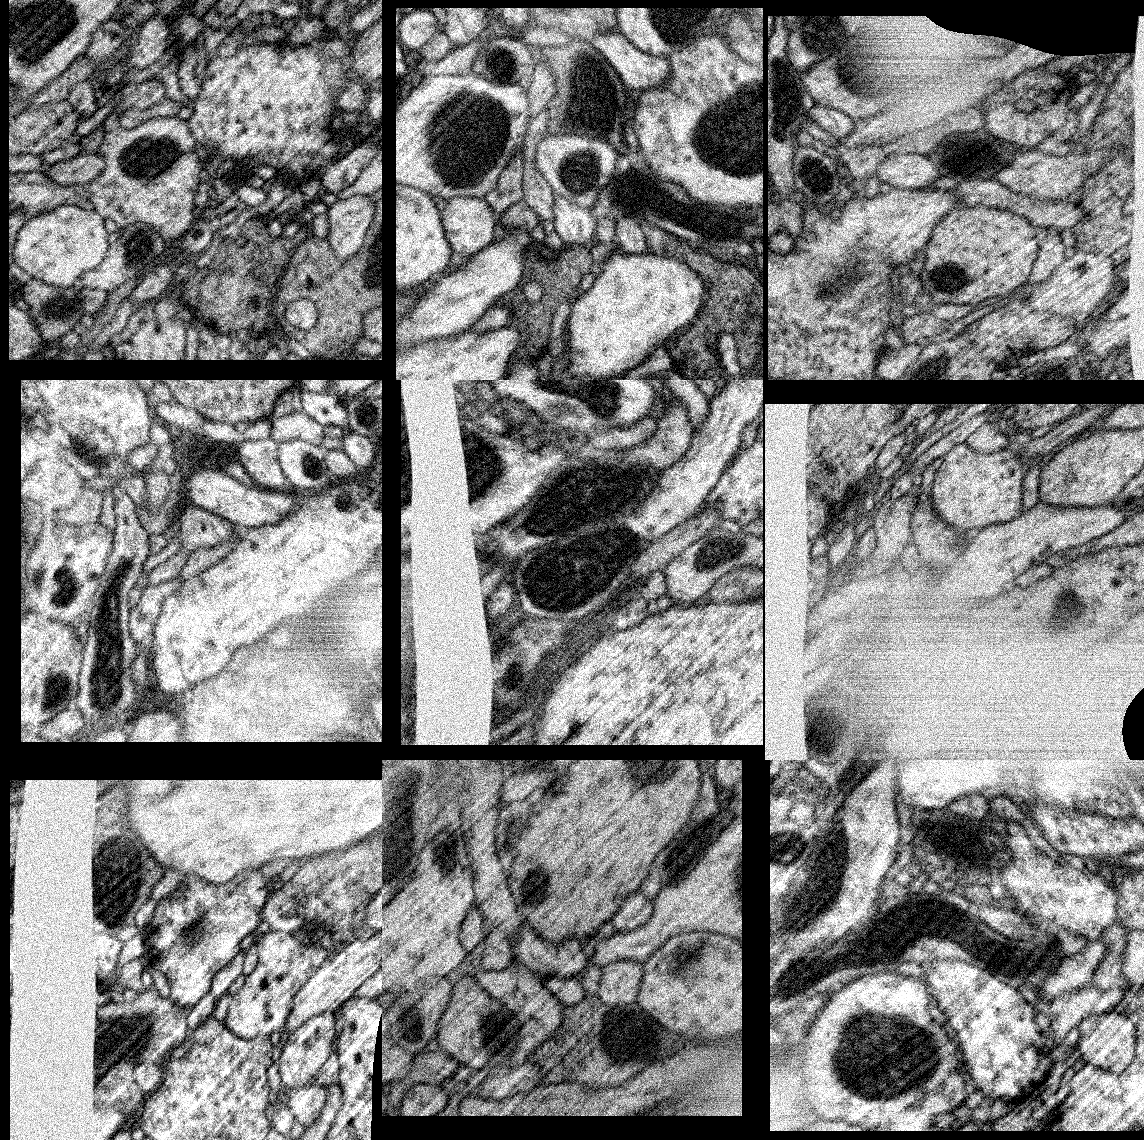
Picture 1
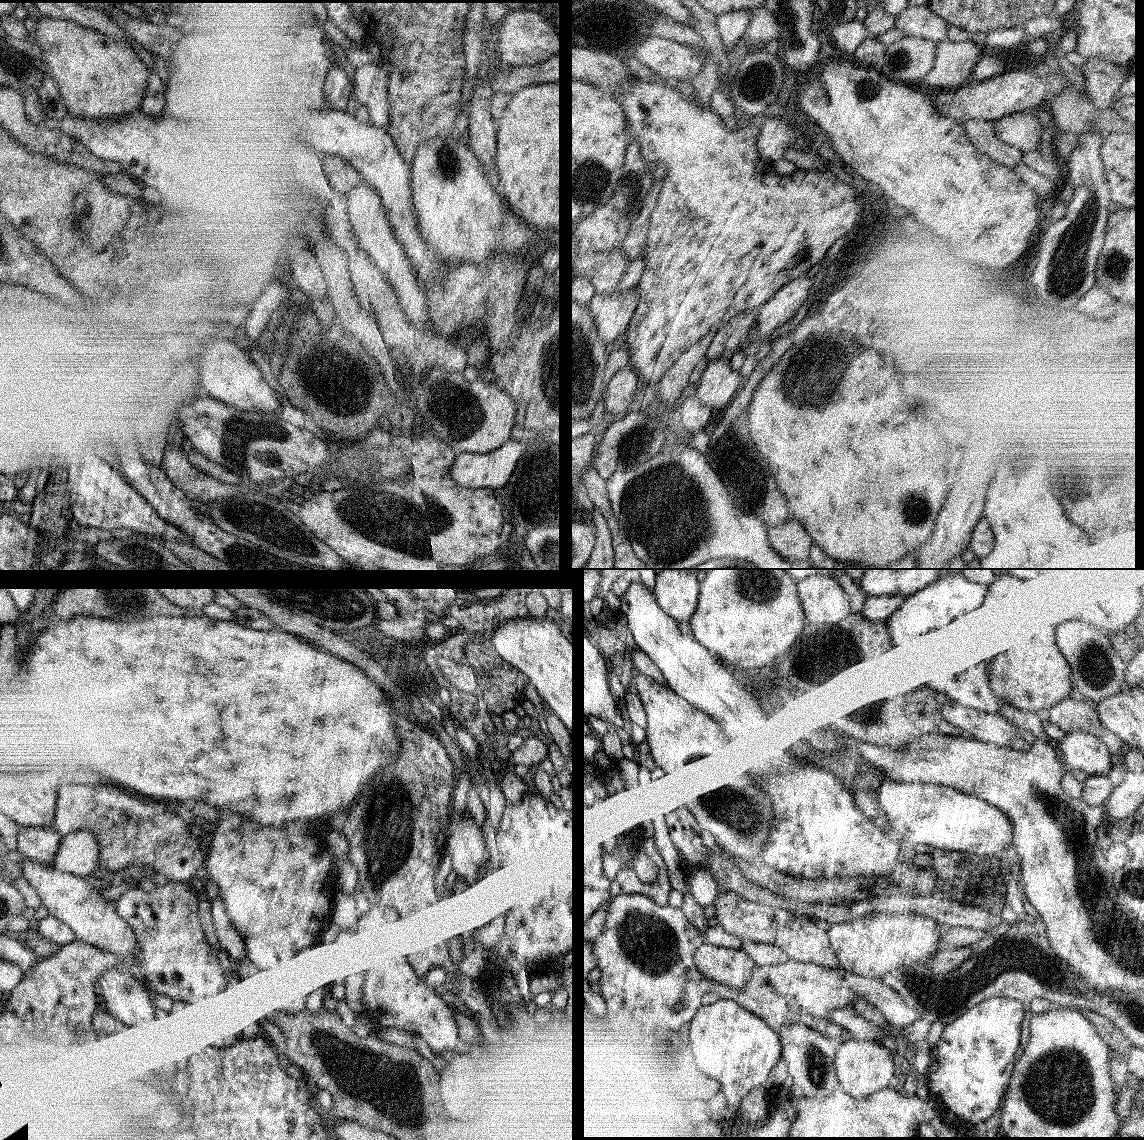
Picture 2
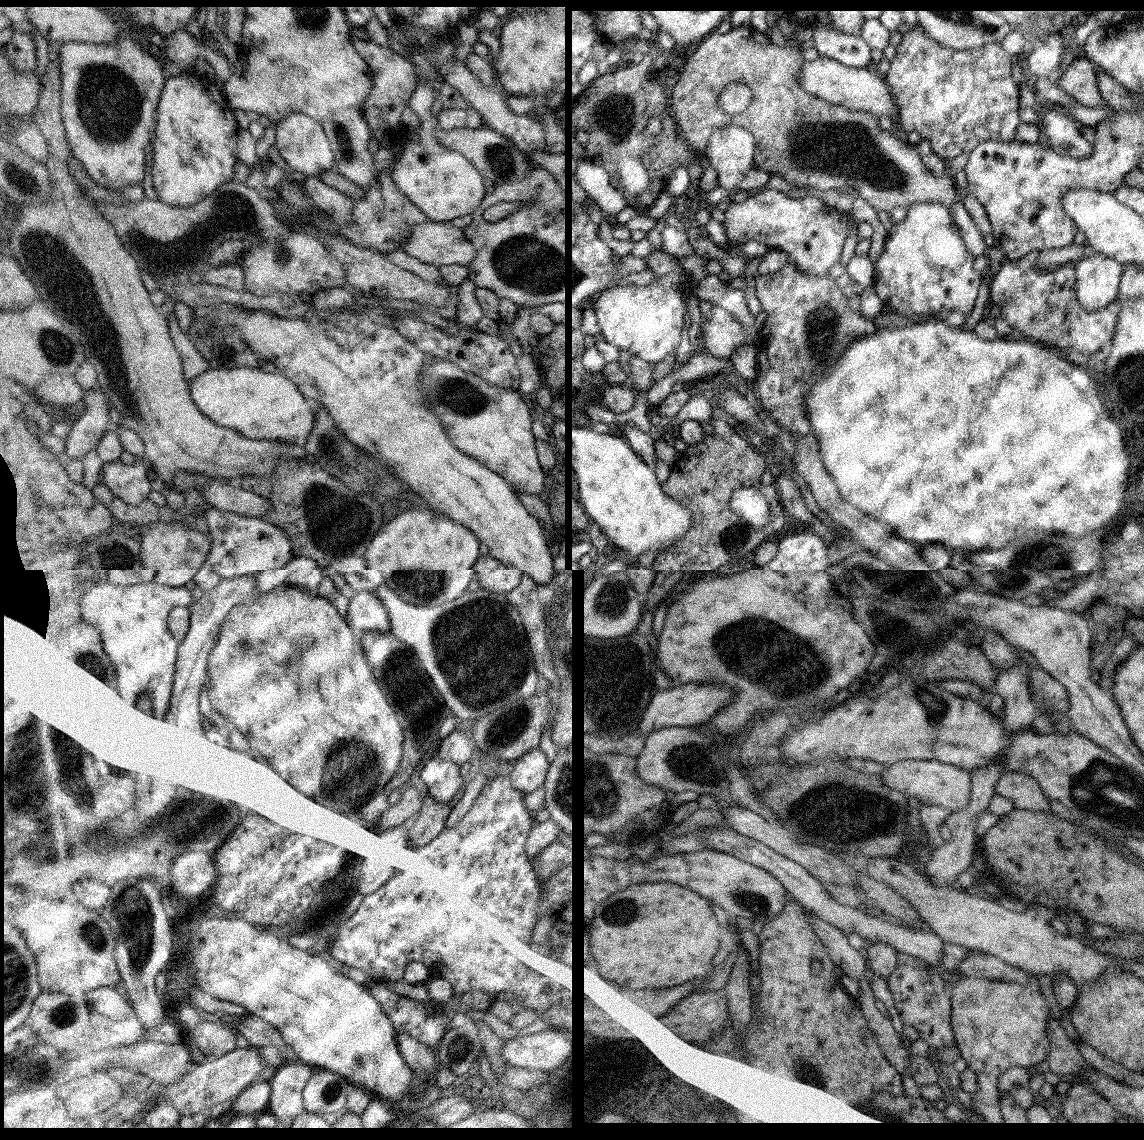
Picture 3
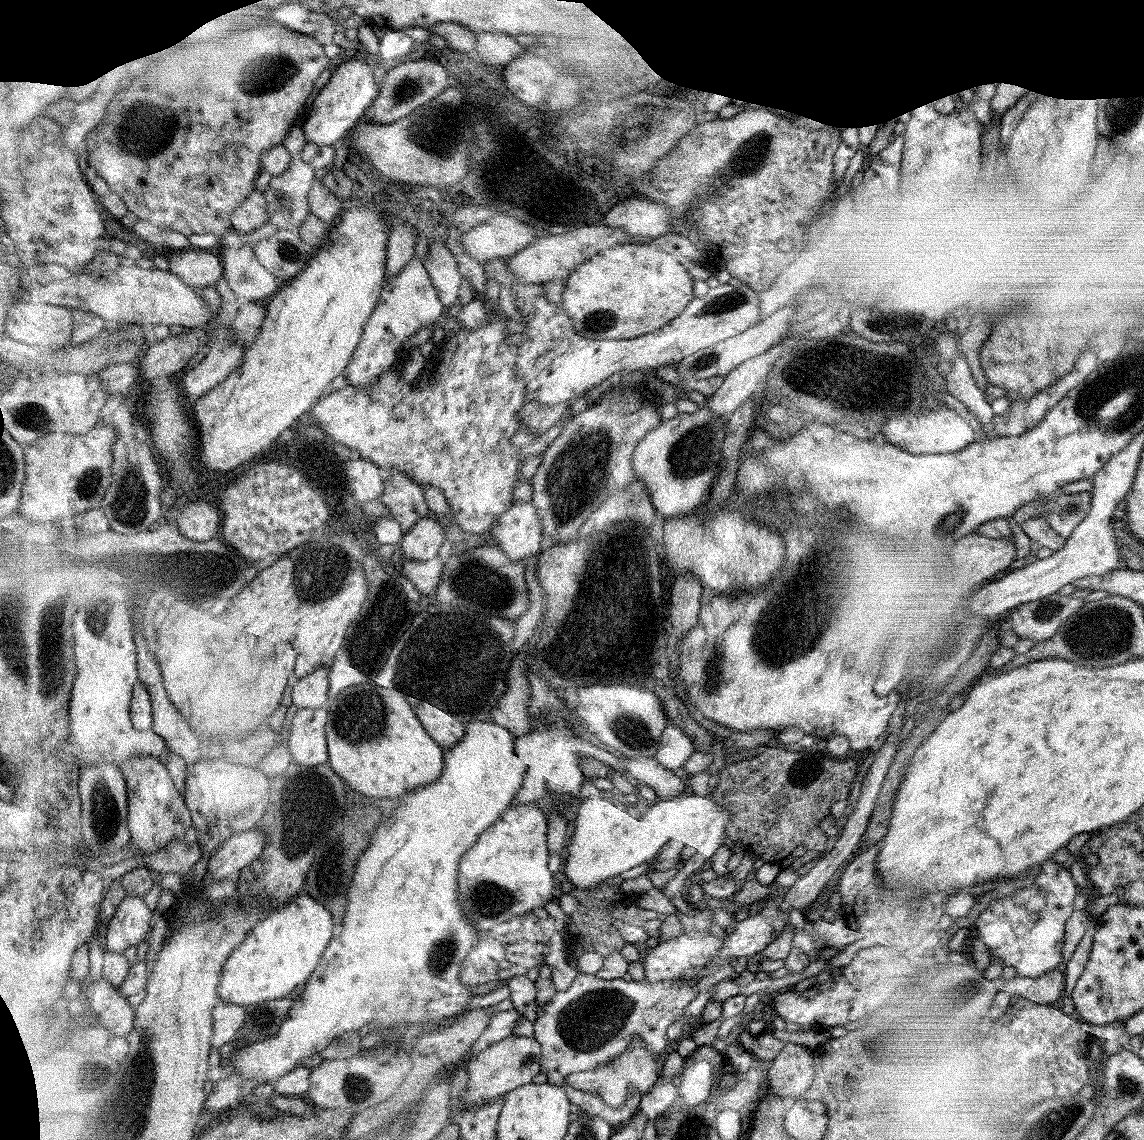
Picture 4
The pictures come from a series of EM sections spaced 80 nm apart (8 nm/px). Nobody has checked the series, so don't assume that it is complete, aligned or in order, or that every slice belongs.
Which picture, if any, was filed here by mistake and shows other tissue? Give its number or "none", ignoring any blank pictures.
none

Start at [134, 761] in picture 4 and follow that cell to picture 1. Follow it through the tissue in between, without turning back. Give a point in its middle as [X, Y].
[473, 1028]

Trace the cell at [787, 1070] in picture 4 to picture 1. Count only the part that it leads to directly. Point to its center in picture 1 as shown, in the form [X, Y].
[350, 219]

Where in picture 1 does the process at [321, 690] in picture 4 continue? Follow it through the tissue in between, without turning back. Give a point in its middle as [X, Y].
[633, 912]

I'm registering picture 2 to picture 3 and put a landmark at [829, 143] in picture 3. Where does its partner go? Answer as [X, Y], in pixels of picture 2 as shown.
[375, 1088]

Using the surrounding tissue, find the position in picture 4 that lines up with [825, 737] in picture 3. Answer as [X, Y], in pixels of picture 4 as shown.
[848, 472]

